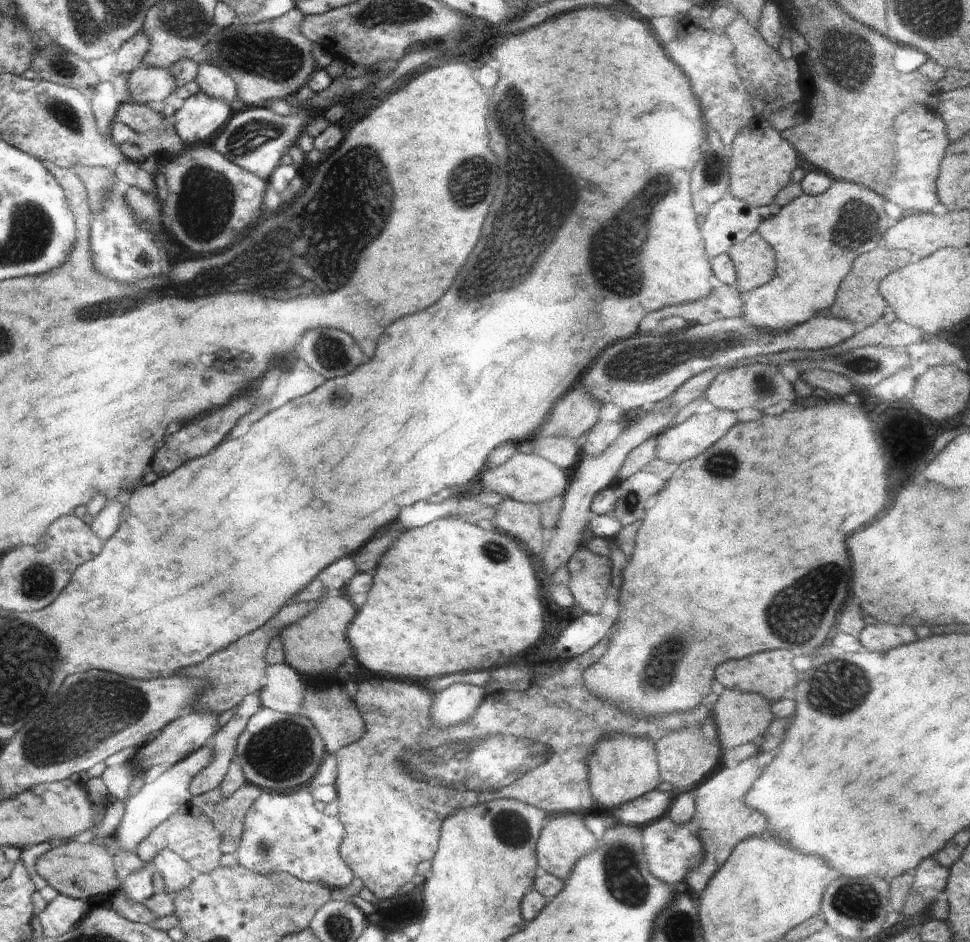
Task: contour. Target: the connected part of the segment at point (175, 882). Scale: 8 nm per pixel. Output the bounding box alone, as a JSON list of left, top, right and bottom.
[152,848,195,893]

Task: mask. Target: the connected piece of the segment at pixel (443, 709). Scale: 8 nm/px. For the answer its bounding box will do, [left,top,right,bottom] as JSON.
[430,682,488,728]

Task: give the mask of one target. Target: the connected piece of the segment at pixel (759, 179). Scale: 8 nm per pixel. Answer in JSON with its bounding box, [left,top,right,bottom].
[729,116,798,206]

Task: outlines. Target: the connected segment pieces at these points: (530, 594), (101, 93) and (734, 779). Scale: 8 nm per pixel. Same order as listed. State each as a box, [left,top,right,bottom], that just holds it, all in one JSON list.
[[348,518,542,680],[92,82,121,138],[688,756,766,894]]

